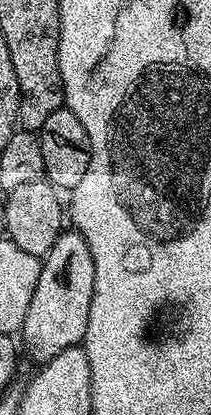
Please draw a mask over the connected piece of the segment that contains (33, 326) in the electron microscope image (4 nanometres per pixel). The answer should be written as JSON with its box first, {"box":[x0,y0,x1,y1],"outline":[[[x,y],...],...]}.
{"box":[21,233,93,363],"outline":[[[60,233],[57,243],[53,243],[42,262],[37,291],[33,291],[21,330],[21,341],[23,337],[28,351],[39,363],[82,342],[89,323],[89,303],[93,303],[93,255],[89,253],[89,243],[85,243],[80,233]]]}

